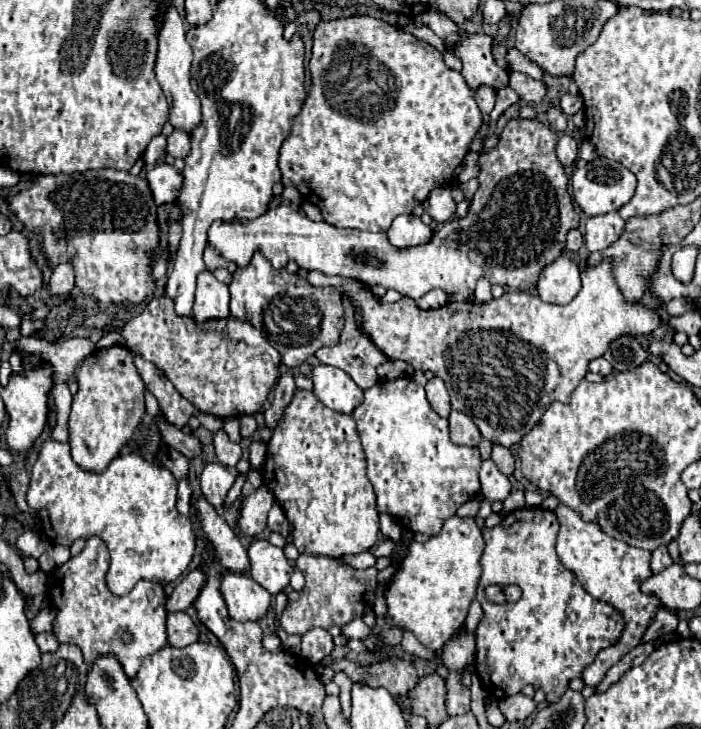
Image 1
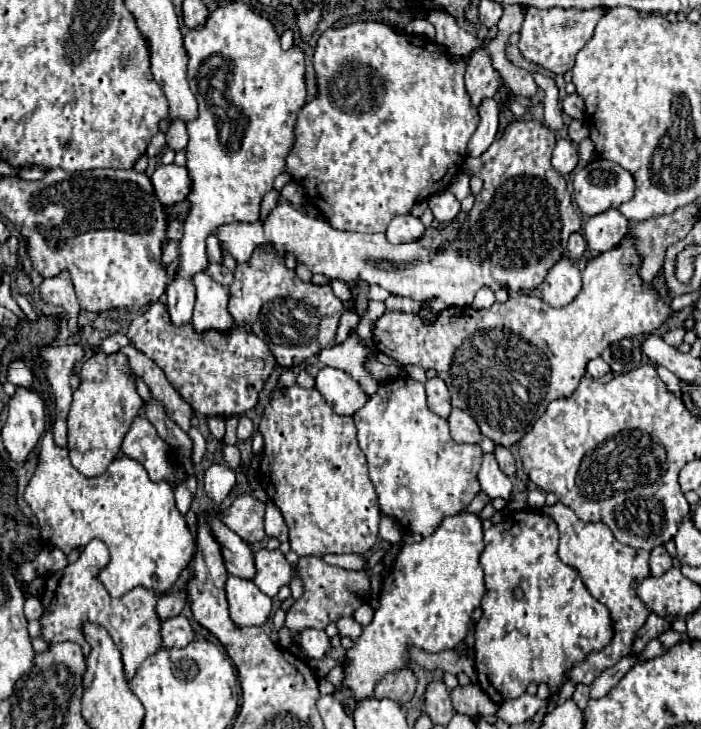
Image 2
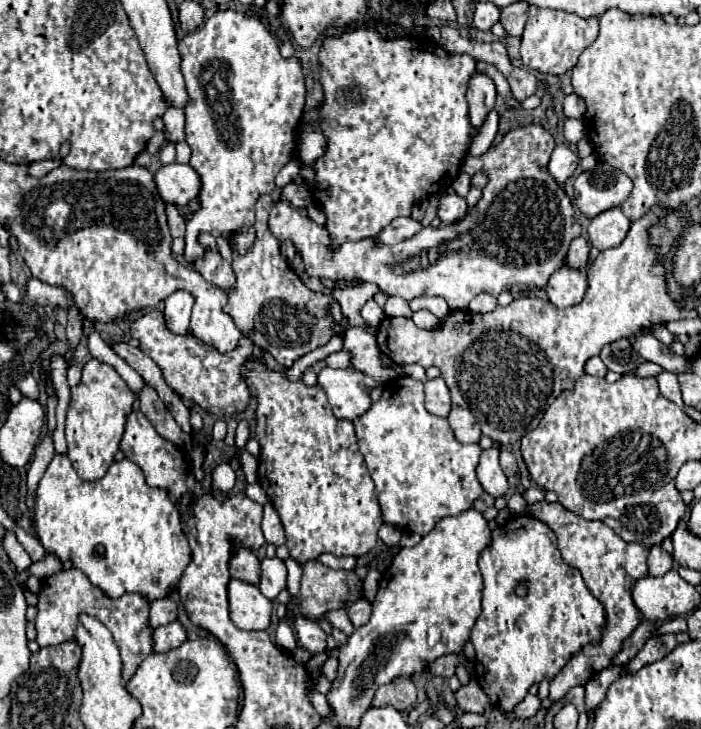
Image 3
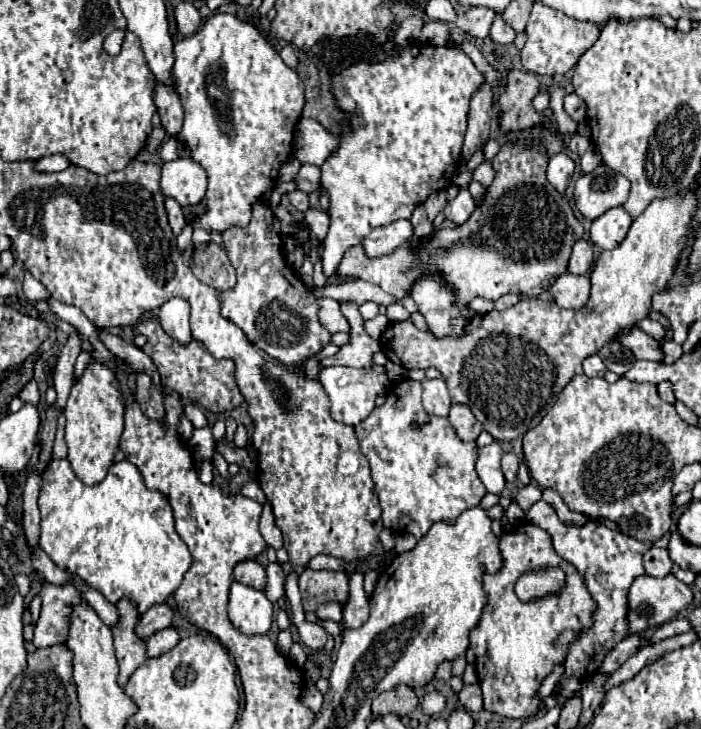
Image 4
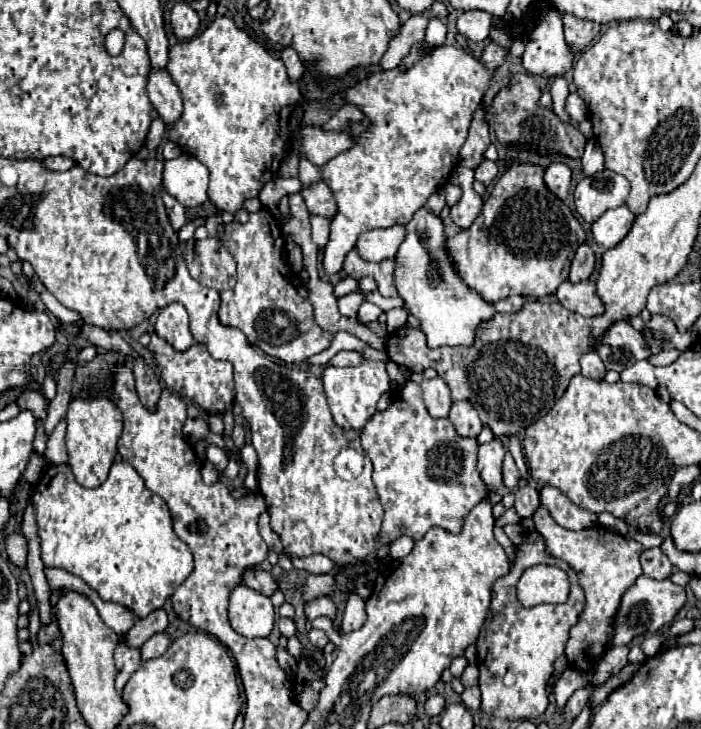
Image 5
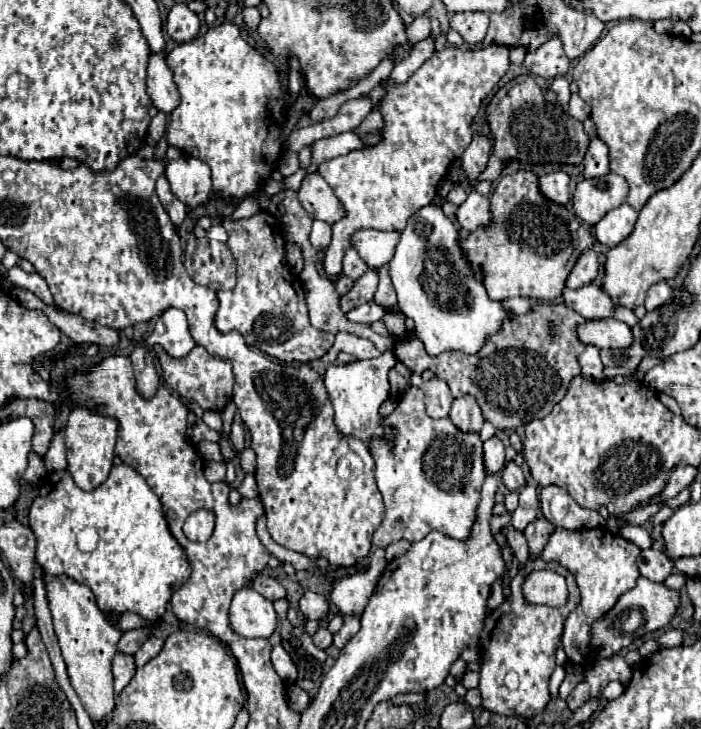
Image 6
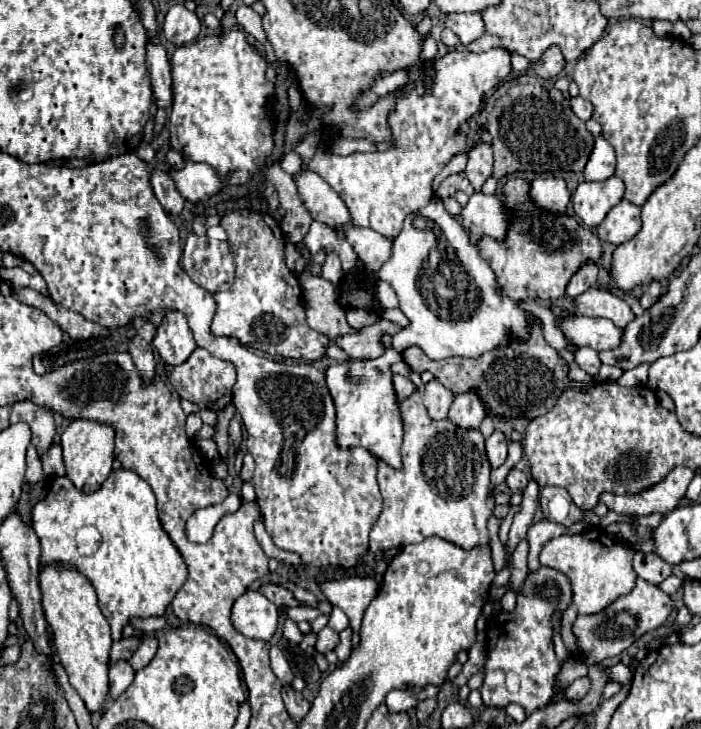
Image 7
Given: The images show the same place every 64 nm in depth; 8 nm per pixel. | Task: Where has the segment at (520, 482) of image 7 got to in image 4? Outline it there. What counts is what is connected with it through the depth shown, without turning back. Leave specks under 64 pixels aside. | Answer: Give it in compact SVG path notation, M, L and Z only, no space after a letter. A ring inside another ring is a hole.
M506 452L502 456L502 470L504 470L506 482L512 484L516 480L516 474L518 474L518 458L514 452Z

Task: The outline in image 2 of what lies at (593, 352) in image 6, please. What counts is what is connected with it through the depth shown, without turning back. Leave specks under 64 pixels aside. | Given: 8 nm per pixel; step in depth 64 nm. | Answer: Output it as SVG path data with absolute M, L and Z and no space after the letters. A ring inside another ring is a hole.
M594 358L594 360L590 360L590 362L588 362L586 372L588 372L590 376L594 376L594 378L602 378L604 374L608 374L608 372L610 372L610 368L608 368L608 364L604 364L604 360L602 360L602 358Z

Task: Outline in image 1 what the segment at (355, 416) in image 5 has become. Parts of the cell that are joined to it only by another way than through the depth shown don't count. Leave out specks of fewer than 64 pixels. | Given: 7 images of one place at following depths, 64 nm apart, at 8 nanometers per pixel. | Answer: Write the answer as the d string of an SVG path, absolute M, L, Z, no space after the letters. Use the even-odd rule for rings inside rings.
M320 364L312 370L314 394L332 410L352 414L364 402L364 392L358 384L340 368Z

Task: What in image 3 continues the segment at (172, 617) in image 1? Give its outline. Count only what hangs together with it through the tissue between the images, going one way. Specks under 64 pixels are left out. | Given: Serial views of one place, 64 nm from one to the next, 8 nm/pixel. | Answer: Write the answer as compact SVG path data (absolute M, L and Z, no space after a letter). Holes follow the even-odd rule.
M172 622L166 626L160 626L154 630L154 646L152 652L160 654L160 652L168 652L178 648L182 642L186 640L186 630L180 622Z

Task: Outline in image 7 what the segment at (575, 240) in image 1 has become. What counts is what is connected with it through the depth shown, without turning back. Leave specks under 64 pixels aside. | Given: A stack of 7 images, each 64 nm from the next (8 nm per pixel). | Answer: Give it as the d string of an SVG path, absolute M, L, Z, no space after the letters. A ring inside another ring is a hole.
M584 264L584 268L580 268L580 272L576 272L576 276L572 276L572 280L566 288L566 294L570 298L584 294L586 290L596 286L596 276L598 276L598 266L596 264Z

